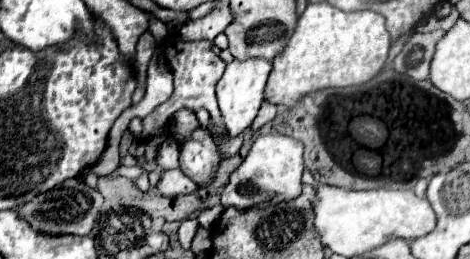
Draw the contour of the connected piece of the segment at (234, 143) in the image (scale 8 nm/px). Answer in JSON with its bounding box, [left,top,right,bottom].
[220,135,244,157]

